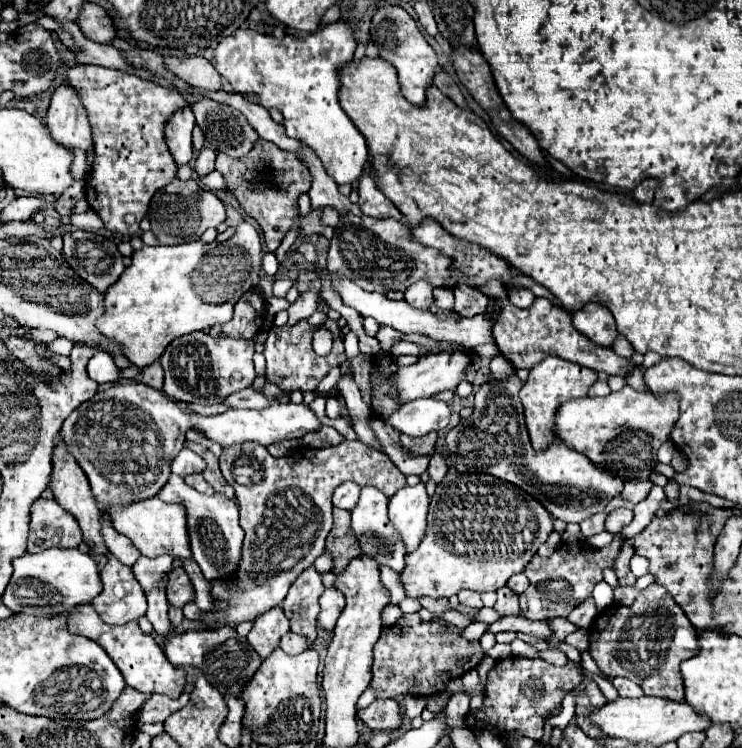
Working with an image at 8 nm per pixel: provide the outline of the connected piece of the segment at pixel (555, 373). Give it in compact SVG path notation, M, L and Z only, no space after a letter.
M548 355L544 361L536 363L530 369L530 375L520 389L520 399L524 405L524 417L526 417L526 427L530 433L530 441L534 449L542 449L548 443L554 441L554 413L562 401L574 399L574 397L586 397L588 387L598 379L596 371L586 369L582 365L558 359L554 355Z

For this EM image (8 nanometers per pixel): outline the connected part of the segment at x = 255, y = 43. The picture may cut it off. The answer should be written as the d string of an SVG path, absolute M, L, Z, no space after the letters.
M342 23L326 25L306 37L292 37L286 35L284 39L276 39L272 35L262 35L252 29L238 29L232 35L224 37L218 47L214 49L212 65L216 71L230 81L234 91L238 93L256 93L260 97L260 105L266 109L278 109L284 115L284 127L288 137L296 137L308 147L314 149L314 153L320 157L322 165L326 167L326 173L334 177L338 185L352 183L362 175L362 169L368 161L368 145L364 135L356 129L352 119L344 113L340 107L338 91L340 91L340 69L348 63L352 63L356 49L356 41L352 37L352 31Z

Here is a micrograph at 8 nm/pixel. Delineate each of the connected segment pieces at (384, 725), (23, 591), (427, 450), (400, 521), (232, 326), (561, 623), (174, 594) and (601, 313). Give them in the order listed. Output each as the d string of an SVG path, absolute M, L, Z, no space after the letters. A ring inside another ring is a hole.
M376 699L370 707L360 709L358 717L374 731L400 727L400 707L390 699Z
M54 547L36 555L24 553L22 557L16 557L12 565L14 573L2 595L2 603L14 613L54 617L80 603L90 603L102 591L102 581L94 559L88 553L80 553L78 549ZM24 579L38 579L38 581L24 581Z
M402 435L400 439L402 439L402 445L408 451L412 451L414 455L430 455L430 453L434 453L434 443L436 443L430 437L432 435L426 435L426 437L406 437L406 435Z
M424 483L414 487L402 487L394 497L390 497L390 523L402 537L406 553L412 553L422 537L426 535L426 513L428 513L428 495Z
M248 291L234 307L234 317L222 327L210 327L212 337L246 337L254 339L264 315L264 299L258 291Z
M553 618L547 620L547 622L554 634L557 634L557 639L552 639L551 642L548 643L552 648L556 648L564 641L567 635L579 629L579 627L570 623L566 618Z
M174 569L170 575L170 589L168 589L168 601L176 607L184 607L190 599L194 599L192 583L184 569Z
M586 303L582 309L572 313L574 327L584 333L590 341L610 347L616 339L616 325L612 313L598 303Z

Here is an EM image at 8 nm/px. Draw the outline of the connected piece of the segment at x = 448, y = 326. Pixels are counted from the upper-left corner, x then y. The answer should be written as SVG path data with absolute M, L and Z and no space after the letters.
M312 263L310 267L314 267L314 273L324 279L328 277L330 283L332 283L332 289L340 293L342 301L356 309L362 317L374 317L380 325L388 325L396 331L400 331L403 334L419 333L424 334L437 341L445 341L448 345L464 345L468 349L472 349L474 345L480 345L480 343L492 343L492 317L488 315L476 315L476 317L470 317L470 319L456 319L453 315L439 315L432 314L430 311L420 311L420 309L414 309L410 307L406 301L394 301L394 299L388 299L386 295L382 293L368 293L364 289L360 289L358 285L354 285L354 281L350 281L348 277L342 277L340 273L330 273L328 269L322 269L318 267L316 263Z

